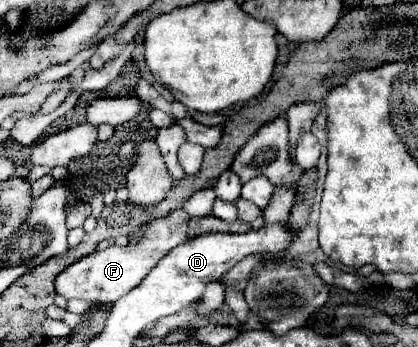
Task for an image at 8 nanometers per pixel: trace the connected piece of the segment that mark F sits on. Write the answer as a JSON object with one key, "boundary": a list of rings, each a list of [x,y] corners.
{"boundary":[[[172,210],[168,216],[156,218],[146,228],[142,240],[138,240],[136,244],[128,244],[124,248],[110,246],[106,250],[94,250],[92,254],[84,256],[82,260],[78,260],[76,264],[72,264],[70,268],[66,268],[64,272],[56,276],[56,282],[54,282],[56,294],[64,296],[66,300],[80,298],[90,302],[116,302],[126,292],[136,288],[144,280],[144,276],[150,272],[150,268],[154,268],[154,264],[158,264],[158,260],[166,256],[166,252],[170,252],[172,248],[188,240],[188,234],[186,234],[188,220],[190,216],[184,210]]]}

